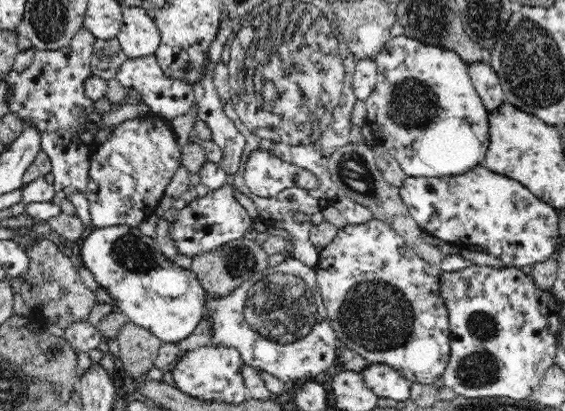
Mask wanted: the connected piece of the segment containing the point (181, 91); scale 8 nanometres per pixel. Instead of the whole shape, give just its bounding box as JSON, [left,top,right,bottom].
[116,55,196,120]

